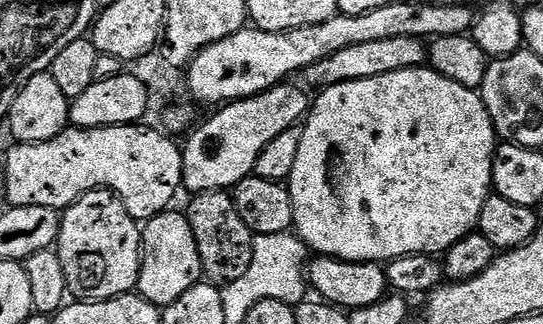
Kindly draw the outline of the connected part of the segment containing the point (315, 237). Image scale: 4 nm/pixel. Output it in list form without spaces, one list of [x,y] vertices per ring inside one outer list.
[[[420,66],[402,68],[396,72],[381,74],[377,78],[346,80],[340,84],[324,87],[320,92],[323,93],[316,100],[314,97],[309,108],[309,115],[302,125],[301,146],[297,150],[297,162],[293,166],[293,174],[289,181],[293,214],[295,215],[293,228],[299,239],[312,253],[336,260],[390,262],[418,252],[446,253],[447,249],[452,248],[458,240],[476,231],[482,208],[493,192],[491,171],[497,147],[497,133],[491,121],[491,115],[483,104],[482,95],[476,89],[461,86],[445,78],[430,66]]]

